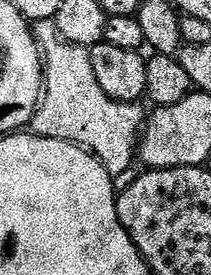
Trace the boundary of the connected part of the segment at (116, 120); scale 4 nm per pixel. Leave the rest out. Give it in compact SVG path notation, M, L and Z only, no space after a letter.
M54 18L33 24L43 59L43 93L35 107L29 126L42 138L76 142L91 151L103 167L112 174L123 174L137 158L137 147L145 125L145 110L133 102L118 102L109 97L93 76L91 52L61 36Z

